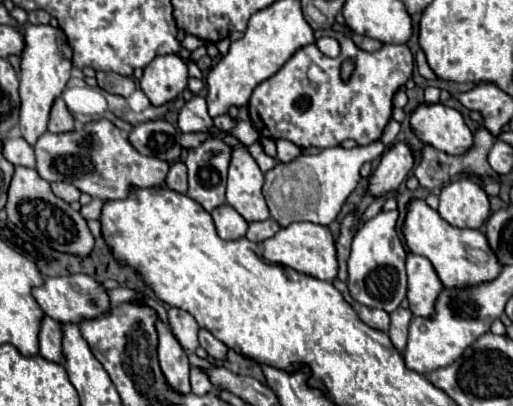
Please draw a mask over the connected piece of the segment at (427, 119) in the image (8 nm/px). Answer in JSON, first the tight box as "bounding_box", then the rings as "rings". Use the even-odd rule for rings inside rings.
{"bounding_box":[411,104,473,156],"rings":[[[441,104],[419,106],[411,114],[411,126],[423,142],[451,156],[463,156],[473,146],[473,134],[463,116]]]}

